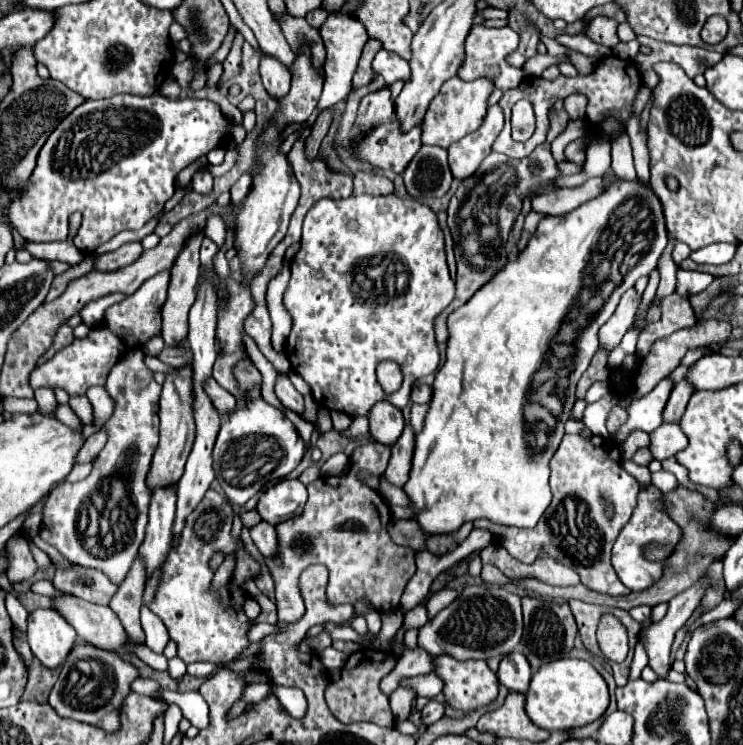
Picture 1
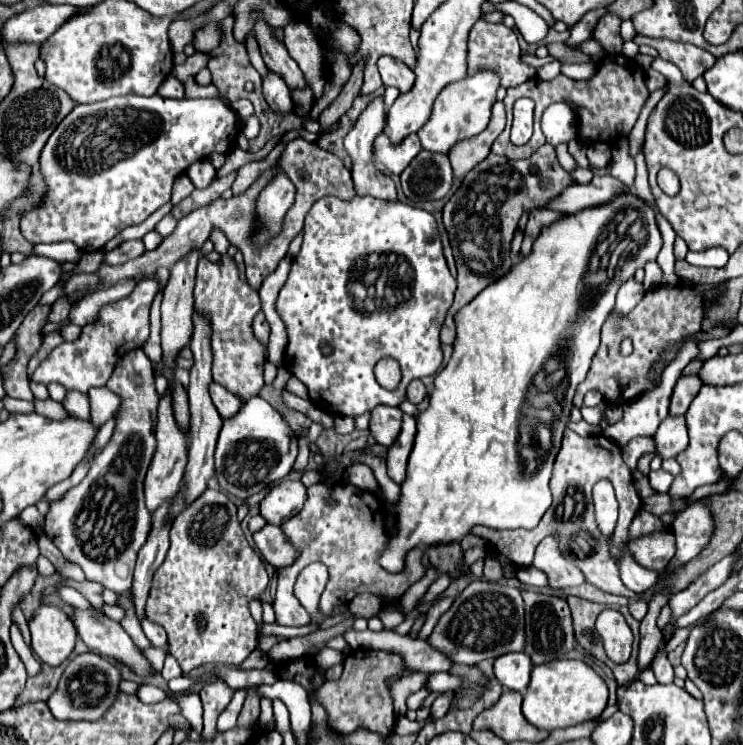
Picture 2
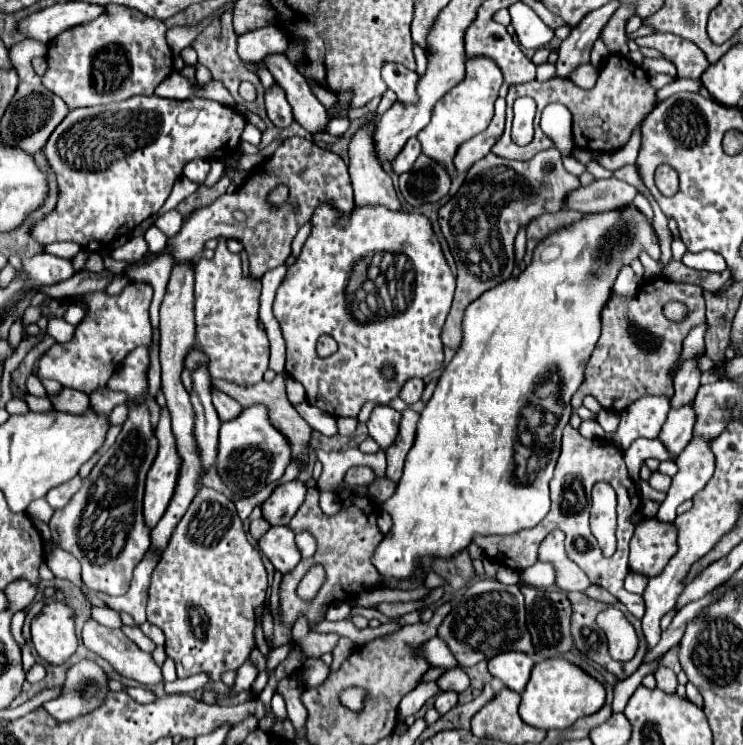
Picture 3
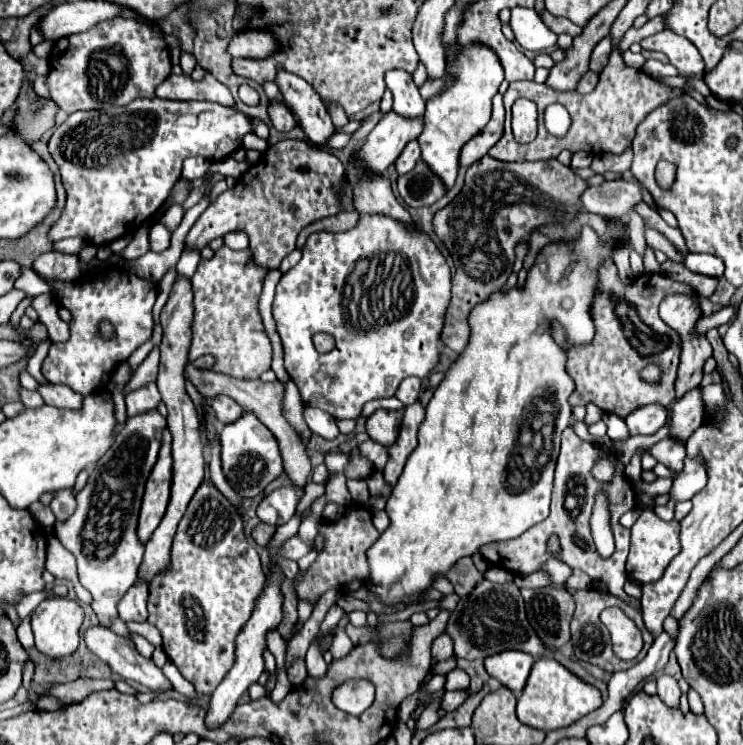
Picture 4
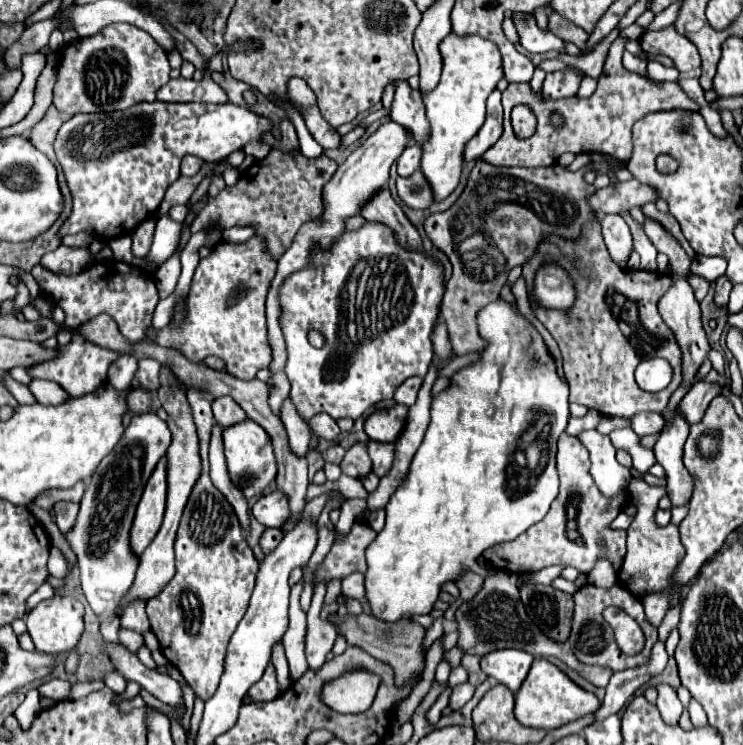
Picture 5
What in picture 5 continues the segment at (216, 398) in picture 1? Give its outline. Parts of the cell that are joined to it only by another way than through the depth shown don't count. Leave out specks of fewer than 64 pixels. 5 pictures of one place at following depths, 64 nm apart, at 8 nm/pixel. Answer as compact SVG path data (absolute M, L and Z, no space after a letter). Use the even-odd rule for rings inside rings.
M220 396L212 400L212 412L218 424L222 424L224 428L234 426L238 422L244 422L248 416L246 412L230 398L230 396Z

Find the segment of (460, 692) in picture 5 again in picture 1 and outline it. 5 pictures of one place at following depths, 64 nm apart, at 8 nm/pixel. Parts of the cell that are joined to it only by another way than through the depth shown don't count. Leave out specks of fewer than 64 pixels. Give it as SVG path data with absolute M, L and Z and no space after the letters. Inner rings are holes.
M430 700L428 706L422 710L422 720L424 724L434 724L436 720L440 720L444 716L444 704L442 702L436 702L436 700Z

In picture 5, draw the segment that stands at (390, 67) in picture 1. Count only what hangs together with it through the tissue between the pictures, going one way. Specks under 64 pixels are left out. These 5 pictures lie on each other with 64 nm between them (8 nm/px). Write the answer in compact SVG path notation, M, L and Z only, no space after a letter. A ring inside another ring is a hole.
M394 82L396 84L396 96L392 102L390 118L406 128L406 132L412 136L412 142L422 146L430 138L430 124L424 114L424 102L422 94L418 90L412 90L408 82Z

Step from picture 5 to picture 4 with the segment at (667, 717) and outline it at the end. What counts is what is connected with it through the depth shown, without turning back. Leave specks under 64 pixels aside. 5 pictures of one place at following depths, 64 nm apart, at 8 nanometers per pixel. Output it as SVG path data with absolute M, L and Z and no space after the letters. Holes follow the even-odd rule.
M658 676L658 696L668 708L678 708L680 706L680 688L678 682L672 676Z

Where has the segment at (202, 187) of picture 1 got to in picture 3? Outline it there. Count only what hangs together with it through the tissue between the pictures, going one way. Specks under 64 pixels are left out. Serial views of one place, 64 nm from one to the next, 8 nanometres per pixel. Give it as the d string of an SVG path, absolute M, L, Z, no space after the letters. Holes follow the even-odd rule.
M192 160L184 166L184 176L190 178L196 184L204 184L206 176L210 172L210 162L208 160Z

